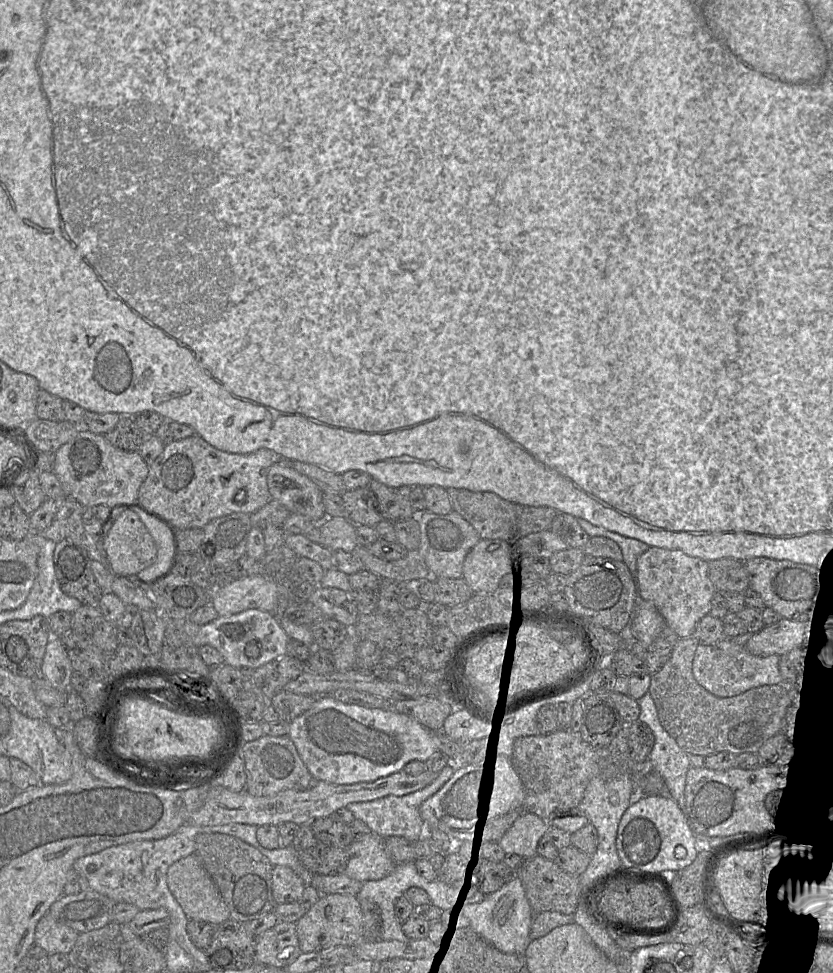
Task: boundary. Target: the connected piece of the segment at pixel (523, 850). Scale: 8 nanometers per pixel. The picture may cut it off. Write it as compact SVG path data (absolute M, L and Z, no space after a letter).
M522 812L501 841L506 855L518 855L524 860L538 855L541 839L549 830L549 822L531 812Z

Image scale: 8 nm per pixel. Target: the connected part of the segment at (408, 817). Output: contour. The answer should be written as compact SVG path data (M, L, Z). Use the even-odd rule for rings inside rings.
M447 764L438 774L435 780L418 791L403 796L388 795L371 801L350 803L346 806L354 818L363 821L371 832L382 838L400 836L409 841L417 841L426 836L426 823L420 815L421 804L435 792L437 792L452 776L455 767Z

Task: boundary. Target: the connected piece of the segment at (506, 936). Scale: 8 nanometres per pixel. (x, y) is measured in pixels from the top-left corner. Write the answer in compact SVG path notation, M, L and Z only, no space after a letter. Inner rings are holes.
M513 878L498 891L486 896L471 912L472 930L498 950L522 955L531 942L530 928L535 913L528 901L522 881Z

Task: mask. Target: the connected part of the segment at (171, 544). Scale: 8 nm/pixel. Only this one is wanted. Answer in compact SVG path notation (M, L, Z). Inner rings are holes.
M134 509L150 534L157 547L157 555L154 563L137 575L137 580L151 579L159 576L167 570L171 562L176 545L175 530L165 522L147 514L142 509Z

